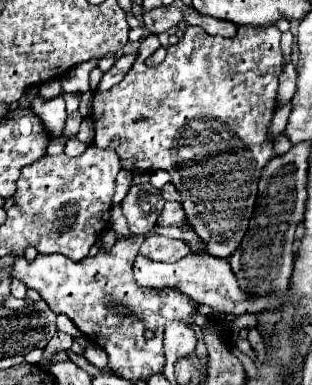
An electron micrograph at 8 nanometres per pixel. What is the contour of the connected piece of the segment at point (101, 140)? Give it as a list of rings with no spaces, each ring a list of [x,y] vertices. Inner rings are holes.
[[[188,26],[182,40],[176,46],[168,48],[168,54],[164,58],[162,64],[158,66],[148,66],[146,60],[161,47],[161,43],[157,35],[151,34],[142,38],[140,42],[140,54],[132,66],[132,70],[124,76],[124,80],[116,86],[112,86],[106,92],[96,92],[94,100],[92,100],[92,124],[94,124],[94,146],[98,148],[108,148],[108,144],[112,142],[114,136],[120,136],[122,144],[116,148],[116,154],[120,158],[120,166],[124,170],[130,172],[148,172],[148,170],[166,170],[172,176],[172,184],[178,188],[178,192],[182,194],[182,208],[186,212],[188,222],[192,222],[192,228],[196,230],[196,234],[200,234],[200,238],[204,238],[204,242],[208,242],[208,254],[216,256],[216,258],[230,258],[234,254],[234,250],[240,246],[246,230],[248,230],[248,218],[252,216],[254,210],[254,202],[256,202],[256,186],[258,186],[258,178],[262,168],[272,160],[272,142],[268,140],[268,124],[276,112],[276,90],[278,90],[278,76],[282,72],[284,66],[284,58],[282,58],[282,50],[280,50],[280,30],[276,26],[239,26],[238,32],[234,38],[222,38],[222,36],[210,36],[208,32],[204,32],[200,26]]]

